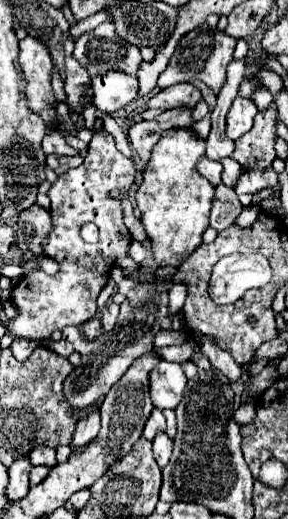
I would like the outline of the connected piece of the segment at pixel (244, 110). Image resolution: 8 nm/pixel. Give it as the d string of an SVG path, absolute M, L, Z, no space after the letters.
M237 97L227 113L227 137L237 141L243 133L253 127L253 119L257 115L257 107L251 99Z

